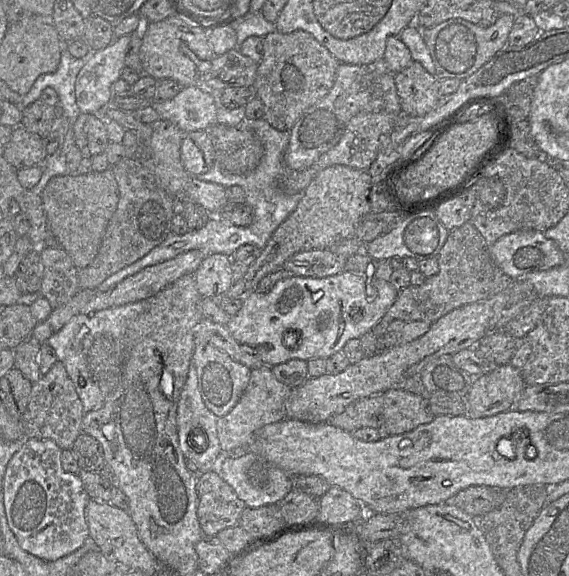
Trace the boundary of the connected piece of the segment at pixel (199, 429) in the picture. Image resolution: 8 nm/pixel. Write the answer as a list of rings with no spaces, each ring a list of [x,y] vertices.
[[[191,362],[186,383],[178,400],[176,417],[179,446],[186,459],[188,459],[188,451],[201,454],[203,452],[195,452],[200,451],[205,445],[209,446],[208,450],[211,449],[214,445],[214,437],[218,437],[217,420],[218,417],[205,406],[202,400],[196,368]]]

